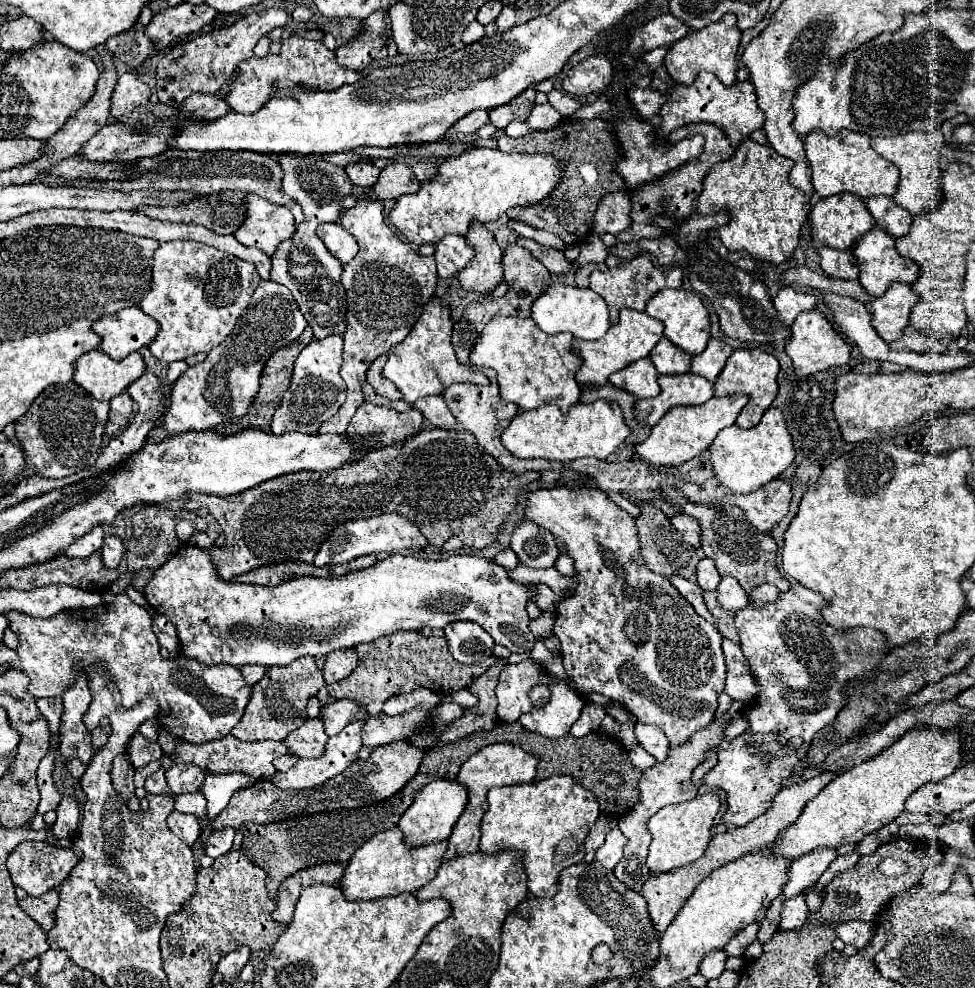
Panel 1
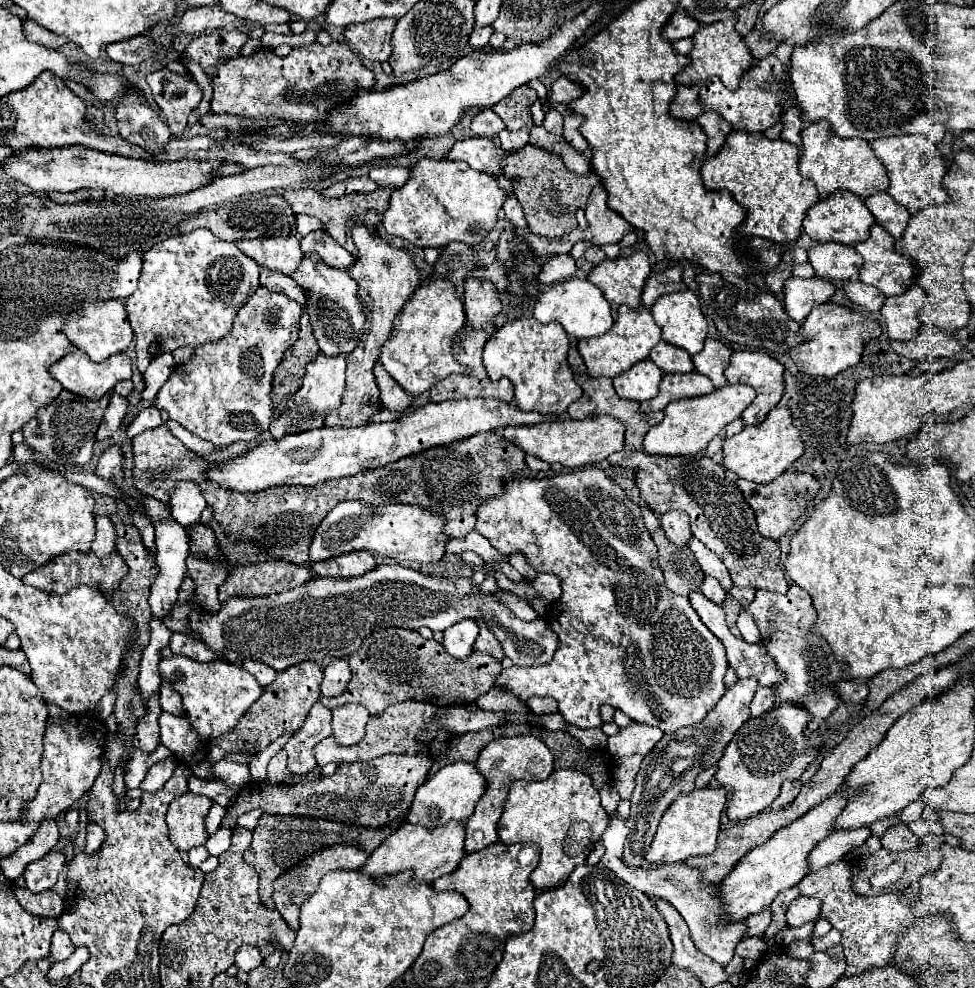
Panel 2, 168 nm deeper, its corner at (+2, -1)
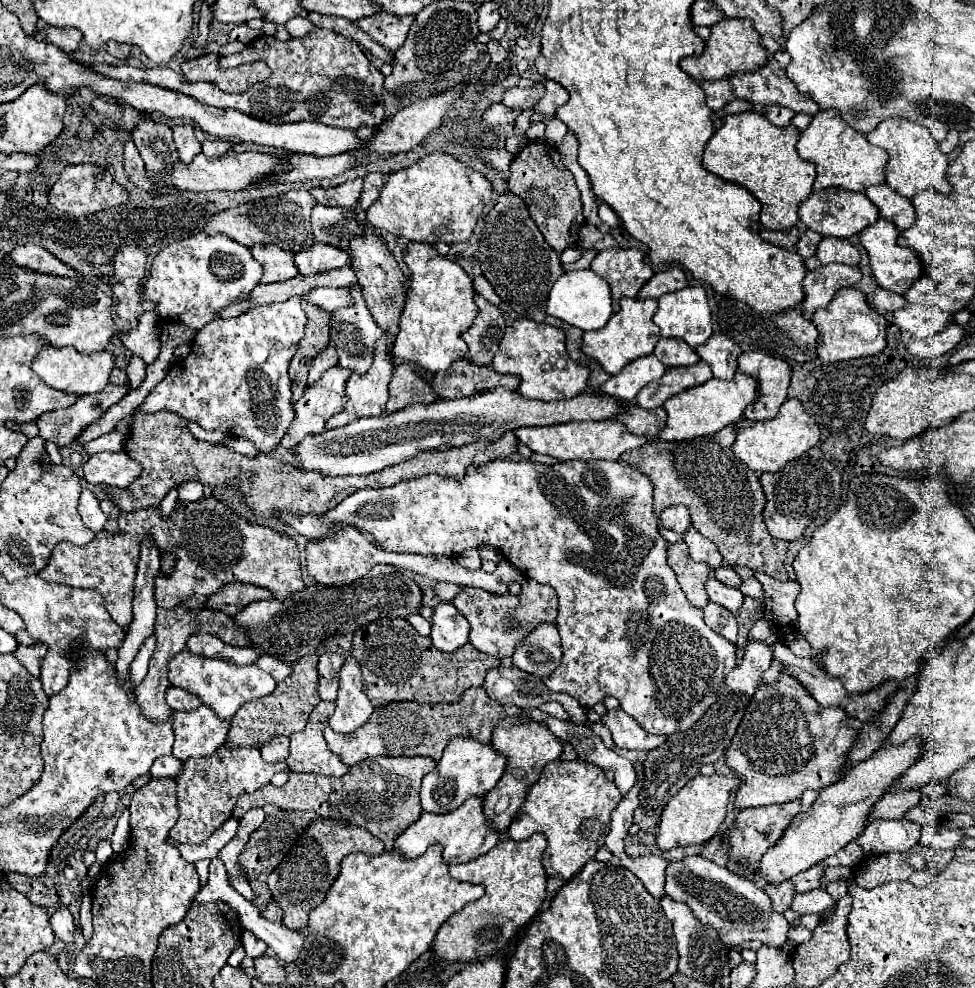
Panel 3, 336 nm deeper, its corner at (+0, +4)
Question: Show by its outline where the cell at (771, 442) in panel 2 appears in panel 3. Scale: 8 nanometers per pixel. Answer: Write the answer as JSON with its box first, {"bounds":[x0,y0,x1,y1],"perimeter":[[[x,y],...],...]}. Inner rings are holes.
{"bounds":[734,400,820,472],"perimeter":[[[786,400],[776,418],[766,422],[754,422],[750,428],[738,432],[734,442],[734,454],[754,472],[778,472],[790,460],[800,458],[806,450],[810,450],[820,438],[818,424],[804,412],[800,400]]]}

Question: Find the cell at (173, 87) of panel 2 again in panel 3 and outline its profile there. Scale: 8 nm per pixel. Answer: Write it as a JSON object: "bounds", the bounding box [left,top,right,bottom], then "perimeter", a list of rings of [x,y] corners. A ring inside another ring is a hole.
{"bounds":[174,124,202,164],"perimeter":[[[190,124],[174,126],[174,144],[178,148],[178,156],[184,164],[190,164],[196,154],[202,152],[202,144],[194,136],[194,128]]]}

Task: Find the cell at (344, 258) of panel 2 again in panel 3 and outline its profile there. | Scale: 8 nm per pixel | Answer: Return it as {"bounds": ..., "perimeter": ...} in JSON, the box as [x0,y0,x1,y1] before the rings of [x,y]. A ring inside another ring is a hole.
{"bounds":[294,242,348,276],"perimeter":[[[316,242],[310,250],[298,252],[294,256],[294,264],[302,276],[310,276],[310,274],[332,270],[332,268],[344,268],[348,264],[348,254],[328,244]]]}

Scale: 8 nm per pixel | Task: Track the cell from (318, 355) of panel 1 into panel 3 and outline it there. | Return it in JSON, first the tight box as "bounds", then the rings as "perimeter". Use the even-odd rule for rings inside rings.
{"bounds":[280,366,348,450],"perimeter":[[[334,366],[334,368],[330,368],[328,372],[324,372],[322,374],[322,378],[314,384],[314,386],[308,386],[306,388],[306,392],[304,392],[304,396],[294,404],[294,410],[296,410],[296,418],[294,418],[294,422],[290,424],[290,428],[288,428],[288,432],[286,432],[286,436],[282,438],[282,442],[280,442],[280,446],[282,448],[288,448],[288,450],[292,450],[292,448],[296,448],[296,444],[300,444],[300,440],[302,438],[306,438],[306,436],[310,436],[310,434],[322,434],[326,428],[326,420],[330,418],[330,416],[334,416],[334,414],[338,414],[342,408],[344,408],[344,402],[346,402],[346,380],[348,380],[348,370],[344,370],[344,368],[340,368],[340,366]]]}

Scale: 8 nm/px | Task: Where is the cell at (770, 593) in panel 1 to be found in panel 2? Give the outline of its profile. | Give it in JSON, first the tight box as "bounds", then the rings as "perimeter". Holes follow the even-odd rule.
{"bounds":[730,587,756,607],"perimeter":[[[732,587],[730,589],[730,595],[742,605],[742,607],[746,607],[746,605],[750,605],[750,601],[754,599],[754,593],[756,593],[756,589],[752,589],[752,587],[748,587],[748,589],[740,589],[740,587]]]}

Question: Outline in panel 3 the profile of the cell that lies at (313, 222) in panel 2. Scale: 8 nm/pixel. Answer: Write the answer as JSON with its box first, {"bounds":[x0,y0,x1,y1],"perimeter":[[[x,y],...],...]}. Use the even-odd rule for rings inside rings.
{"bounds":[312,204,364,252],"perimeter":[[[320,204],[314,206],[312,210],[314,240],[350,252],[350,238],[362,236],[364,228],[356,220],[346,218],[346,210],[348,208],[330,208]]]}

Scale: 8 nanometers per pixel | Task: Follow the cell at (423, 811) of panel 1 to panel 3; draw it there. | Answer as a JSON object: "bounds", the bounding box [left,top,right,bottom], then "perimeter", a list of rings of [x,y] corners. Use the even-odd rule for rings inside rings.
{"bounds":[420,736,506,814],"perimeter":[[[472,736],[452,738],[444,750],[442,760],[436,764],[436,768],[430,774],[422,778],[422,790],[420,790],[422,810],[434,814],[446,814],[456,810],[470,796],[484,796],[502,778],[504,768],[506,768],[506,756],[496,752],[492,744],[482,744]]]}

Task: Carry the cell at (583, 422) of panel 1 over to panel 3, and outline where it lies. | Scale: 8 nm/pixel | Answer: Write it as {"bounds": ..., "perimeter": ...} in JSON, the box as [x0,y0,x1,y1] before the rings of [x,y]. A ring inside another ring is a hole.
{"bounds":[514,420,646,460],"perimeter":[[[618,420],[604,422],[566,422],[558,426],[542,426],[542,428],[518,428],[514,430],[516,438],[528,446],[532,452],[554,456],[556,460],[618,460],[622,452],[630,448],[640,448],[646,444],[644,436],[636,436],[628,432],[624,424]]]}

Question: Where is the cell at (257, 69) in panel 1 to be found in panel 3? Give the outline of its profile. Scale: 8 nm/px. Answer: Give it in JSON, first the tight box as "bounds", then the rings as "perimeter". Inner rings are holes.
{"bounds":[88,28,384,128],"perimeter":[[[316,28],[302,38],[290,38],[286,42],[276,40],[274,36],[258,36],[254,42],[246,44],[240,54],[224,58],[224,66],[248,64],[264,60],[272,70],[272,76],[264,82],[254,84],[252,88],[240,94],[226,94],[210,82],[182,82],[182,76],[170,68],[142,69],[126,64],[88,64],[94,72],[123,82],[150,82],[168,90],[178,90],[182,94],[194,96],[196,100],[214,106],[214,108],[234,108],[242,114],[248,114],[270,124],[290,124],[300,120],[318,120],[328,126],[340,128],[360,128],[360,126],[380,126],[384,120],[384,98],[382,82],[384,74],[372,66],[364,56],[362,48],[332,30]]]}

